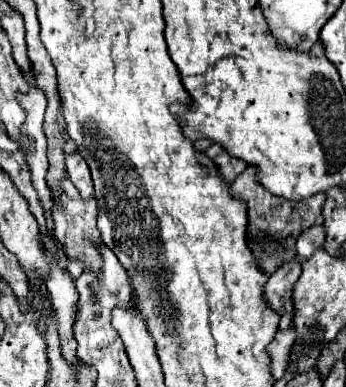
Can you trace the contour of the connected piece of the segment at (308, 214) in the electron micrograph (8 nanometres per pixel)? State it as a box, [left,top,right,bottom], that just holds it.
[231,165,325,275]

